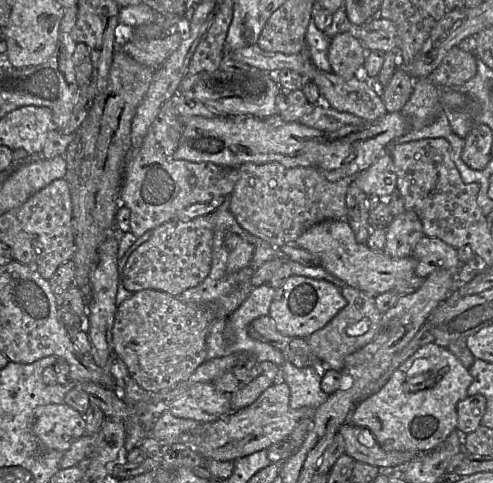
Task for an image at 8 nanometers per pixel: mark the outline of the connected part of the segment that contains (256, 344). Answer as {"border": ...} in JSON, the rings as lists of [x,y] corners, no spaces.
{"border":[[[268,284],[254,287],[244,302],[227,319],[216,319],[206,337],[206,360],[239,354],[247,356],[245,358],[245,366],[248,369],[250,365],[264,361],[273,362],[277,366],[281,366],[285,361],[282,352],[270,344],[254,340],[248,333],[249,326],[253,320],[269,315],[275,293],[276,289]]]}

